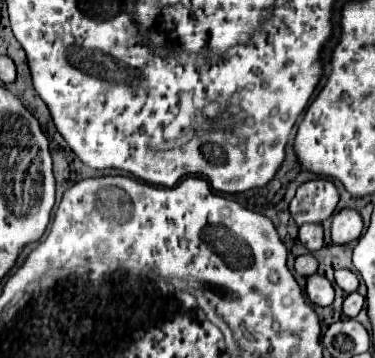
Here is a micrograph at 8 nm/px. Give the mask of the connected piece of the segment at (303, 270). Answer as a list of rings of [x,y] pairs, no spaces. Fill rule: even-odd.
[[[303,254],[295,258],[295,270],[301,276],[311,276],[317,272],[317,260],[313,258],[313,254]]]

